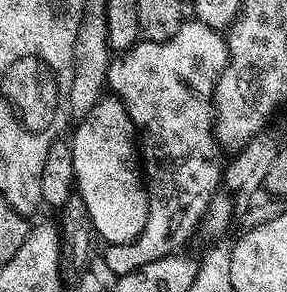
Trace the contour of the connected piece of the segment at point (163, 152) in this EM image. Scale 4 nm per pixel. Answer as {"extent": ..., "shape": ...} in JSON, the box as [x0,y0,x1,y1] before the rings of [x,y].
{"extent":[105,20,229,276],"shape":[[[186,20],[179,32],[171,36],[171,40],[138,41],[137,45],[110,61],[105,81],[108,89],[127,108],[134,131],[139,135],[139,154],[143,159],[149,192],[149,211],[147,224],[143,224],[143,232],[139,232],[134,242],[113,246],[105,258],[105,266],[113,276],[130,274],[135,272],[135,268],[143,268],[143,264],[151,264],[151,260],[176,255],[180,251],[177,249],[187,245],[189,237],[193,233],[196,235],[204,222],[211,196],[222,183],[222,151],[215,137],[212,100],[213,87],[228,62],[229,47],[226,39],[207,24],[196,20]]]}

